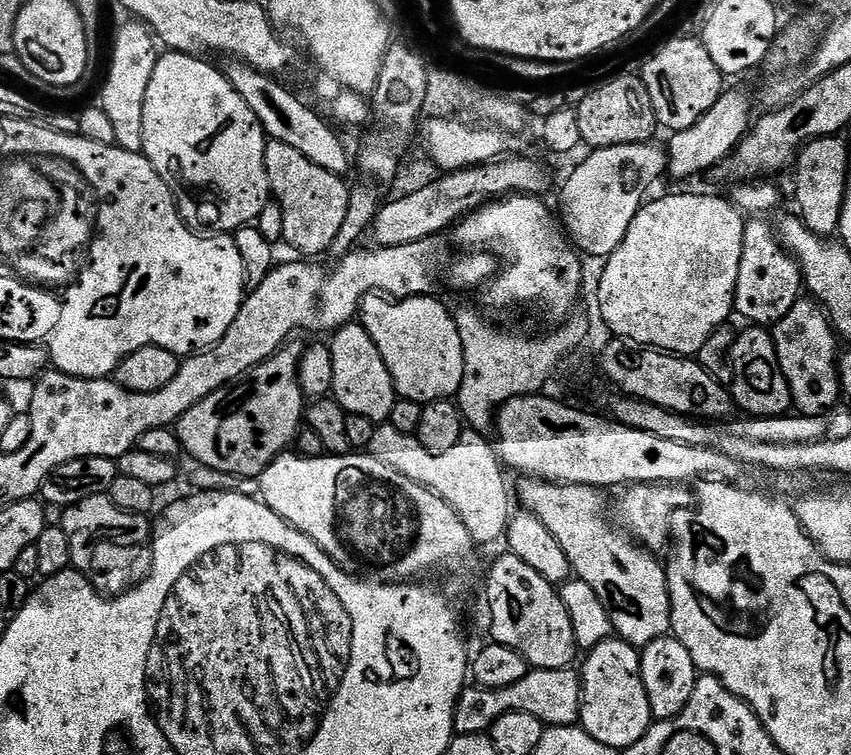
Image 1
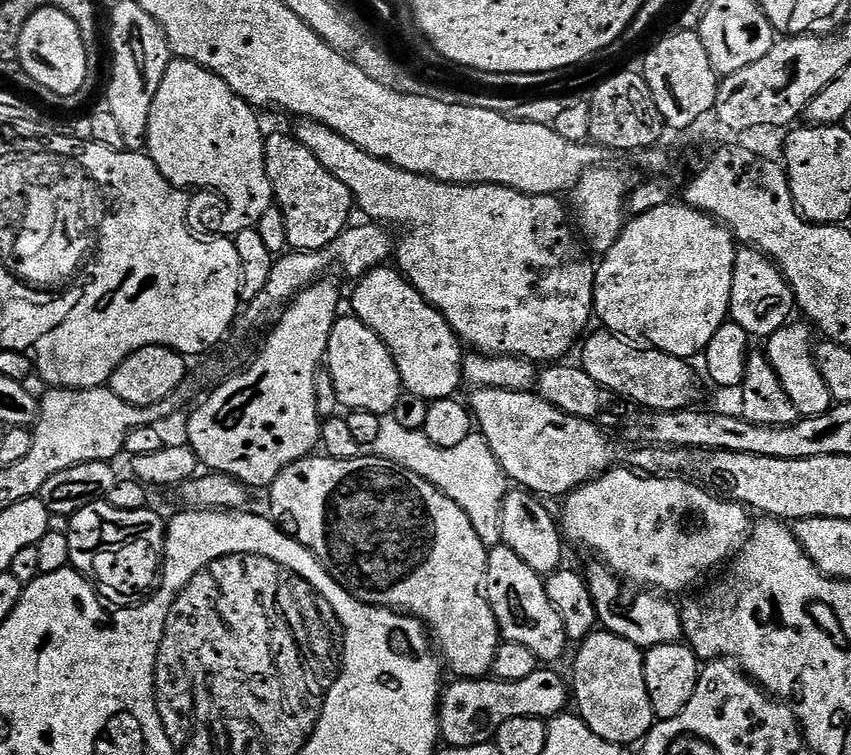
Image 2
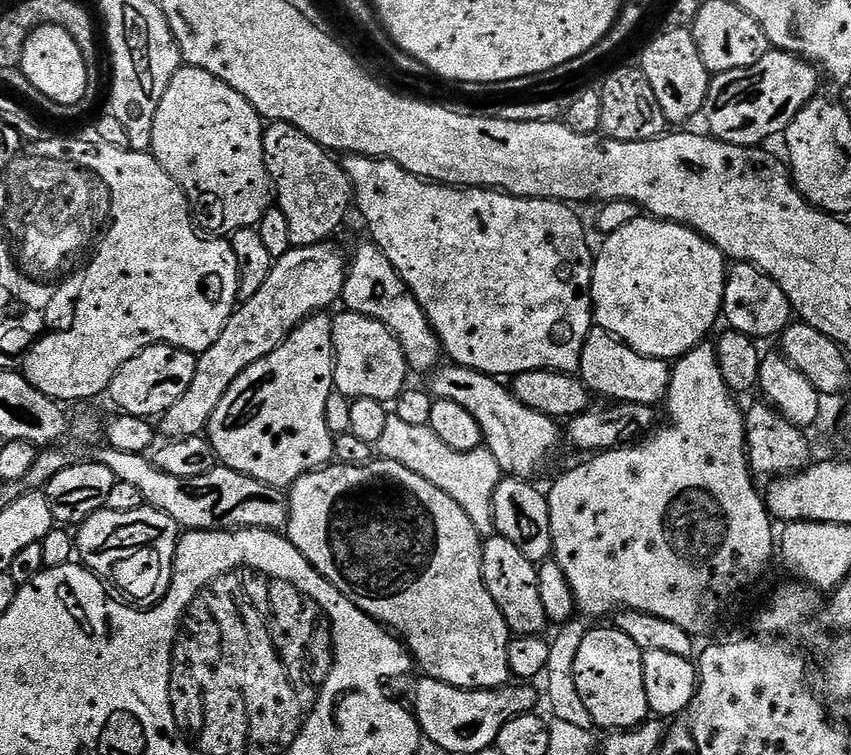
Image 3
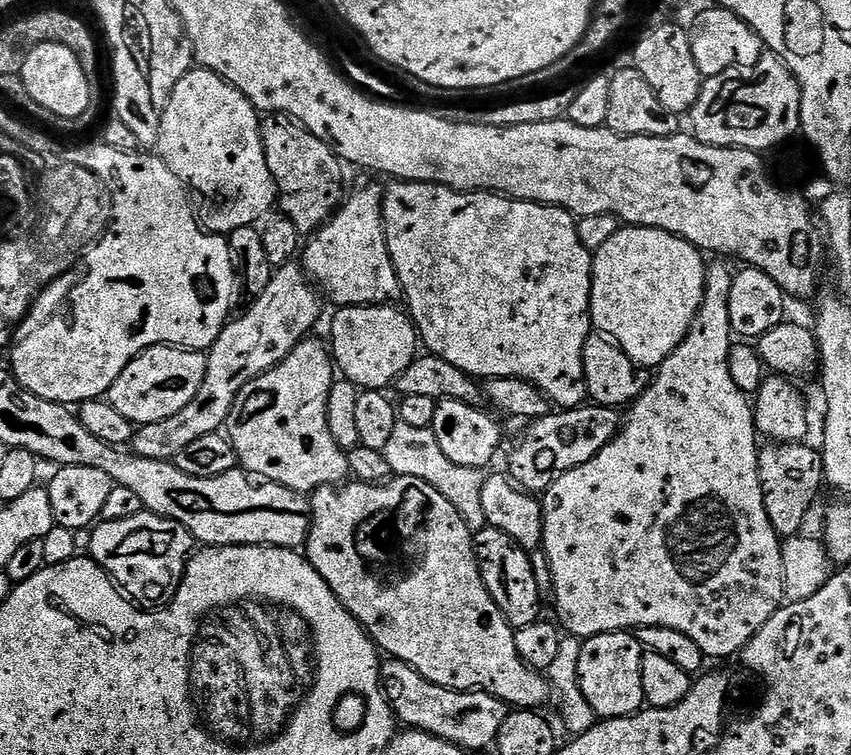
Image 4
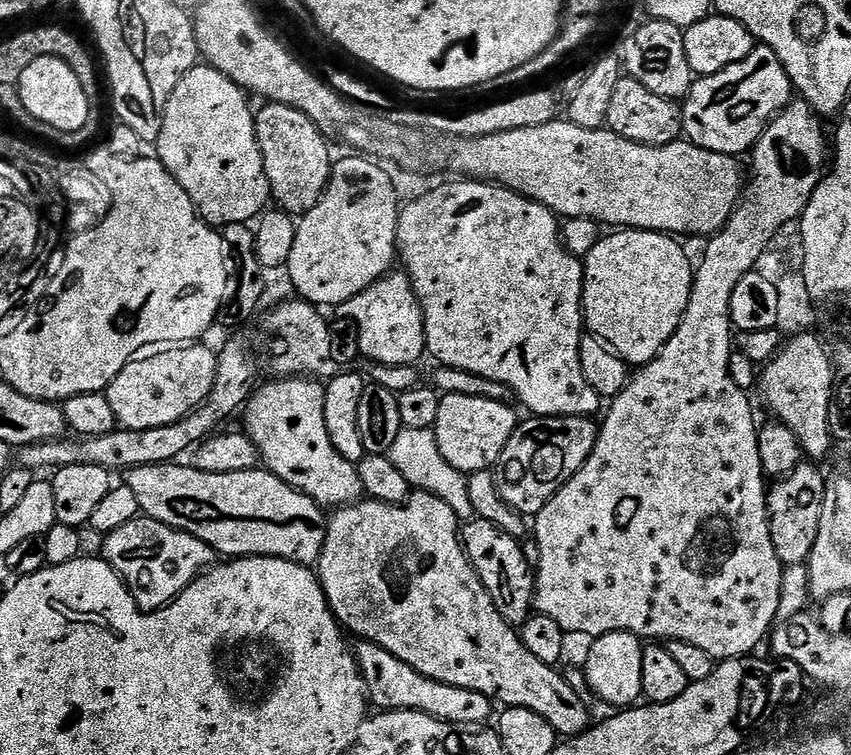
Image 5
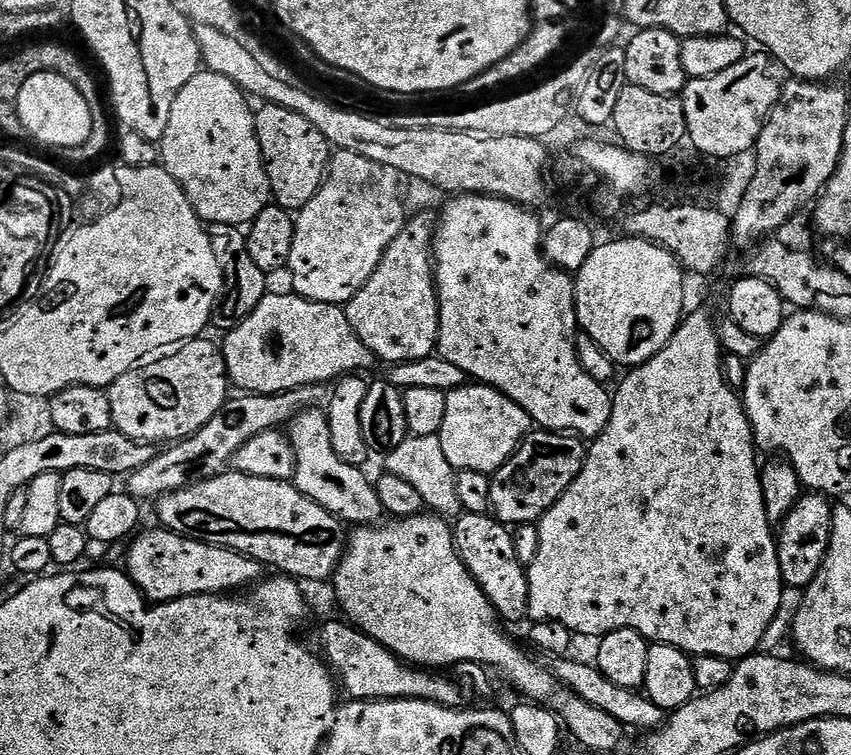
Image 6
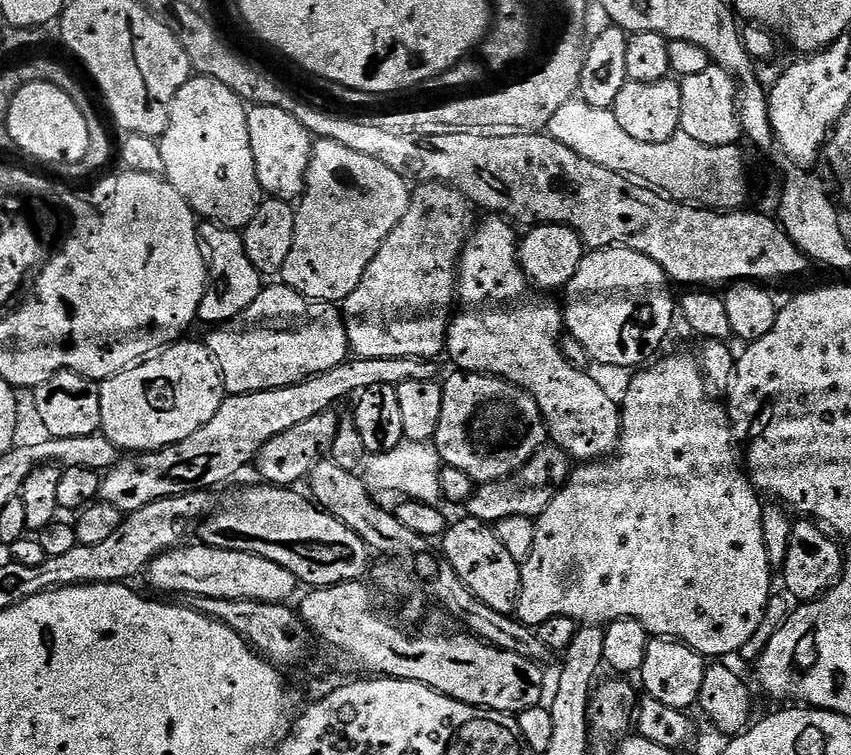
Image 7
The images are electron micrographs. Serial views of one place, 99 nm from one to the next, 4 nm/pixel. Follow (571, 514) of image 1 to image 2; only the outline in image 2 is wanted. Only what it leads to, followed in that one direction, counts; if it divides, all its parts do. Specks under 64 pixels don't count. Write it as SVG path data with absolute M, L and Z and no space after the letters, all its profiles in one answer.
M593 563L593 568L586 572L586 579L590 586L590 594L594 598L596 607L596 619L607 631L618 634L630 642L634 642L642 650L654 646L666 646L667 644L679 644L684 640L684 627L680 621L681 609L671 604L669 597L657 594L652 590L641 591L641 596L632 600L628 608L628 616L620 609L620 584L621 577L605 568L603 564Z

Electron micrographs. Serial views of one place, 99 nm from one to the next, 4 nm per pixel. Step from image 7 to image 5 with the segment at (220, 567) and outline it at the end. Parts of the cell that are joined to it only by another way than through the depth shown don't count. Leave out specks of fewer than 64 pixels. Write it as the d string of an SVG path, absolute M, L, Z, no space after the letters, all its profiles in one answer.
M145 515L126 522L126 526L118 526L118 530L107 533L103 540L103 559L124 579L136 605L142 610L155 610L171 604L218 560L217 552L206 542Z

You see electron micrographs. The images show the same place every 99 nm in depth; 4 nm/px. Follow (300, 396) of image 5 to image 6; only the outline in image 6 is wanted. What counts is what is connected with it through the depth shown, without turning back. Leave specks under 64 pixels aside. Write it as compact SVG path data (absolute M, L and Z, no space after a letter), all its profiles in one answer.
M313 406L296 413L286 432L292 442L296 459L295 486L302 494L306 494L306 498L318 502L318 506L322 506L331 516L335 516L345 525L375 525L385 515L382 502L378 502L375 483L371 479L367 480L361 469L342 462L342 458L334 454L334 445L330 443L327 415L318 409L319 407Z

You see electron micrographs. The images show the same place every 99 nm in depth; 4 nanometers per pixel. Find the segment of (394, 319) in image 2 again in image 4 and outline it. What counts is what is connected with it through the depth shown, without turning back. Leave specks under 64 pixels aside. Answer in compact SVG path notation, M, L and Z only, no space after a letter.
M372 188L349 191L332 217L309 239L313 240L303 245L302 267L308 279L319 285L323 295L327 299L329 296L340 308L386 304L401 299L398 274L386 246L380 206L378 192Z

